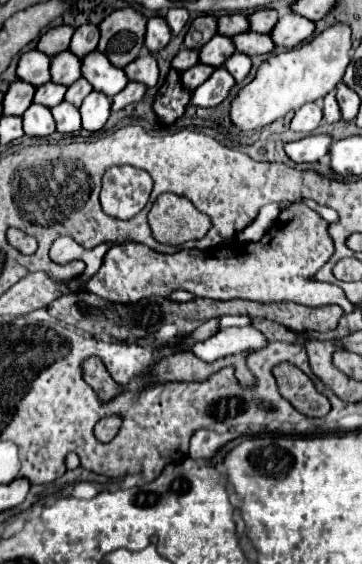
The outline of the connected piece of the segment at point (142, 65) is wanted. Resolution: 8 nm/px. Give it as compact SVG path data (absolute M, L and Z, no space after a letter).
M142 52L124 68L124 72L128 74L128 80L142 82L152 88L158 82L158 60L152 52Z

